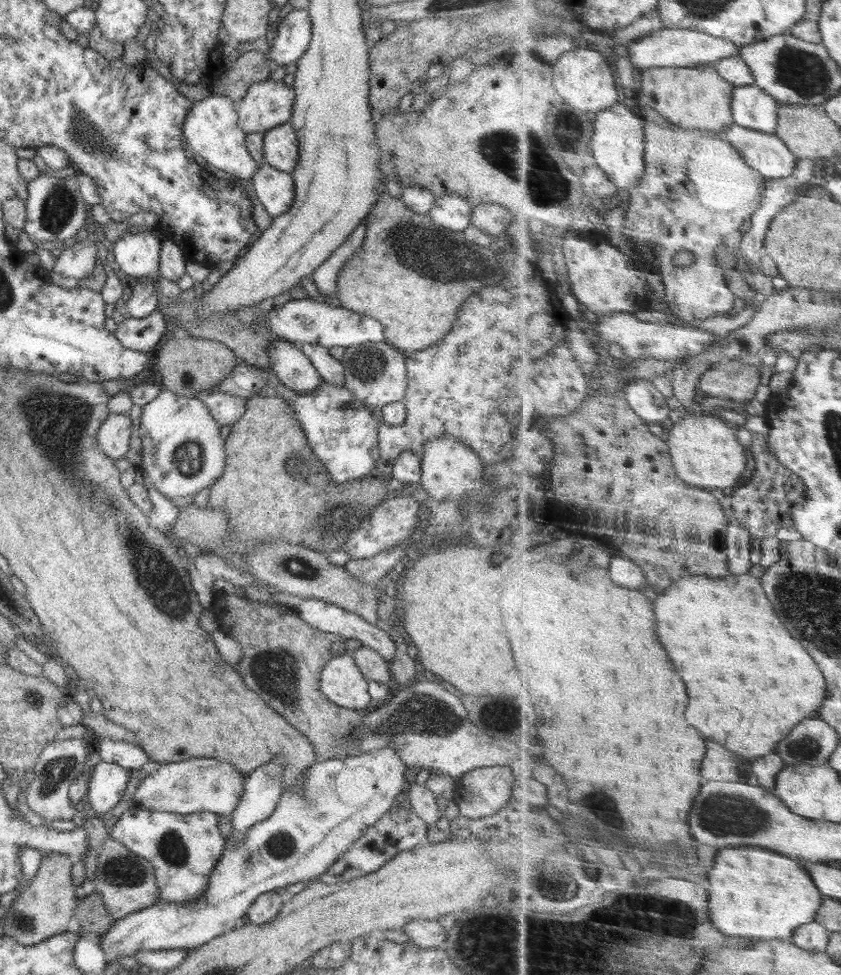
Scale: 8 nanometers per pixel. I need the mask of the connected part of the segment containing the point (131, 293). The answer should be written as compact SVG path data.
M137 278L138 282L131 283L128 288L124 309L132 318L144 318L154 310L158 300L156 300L157 281L154 278Z

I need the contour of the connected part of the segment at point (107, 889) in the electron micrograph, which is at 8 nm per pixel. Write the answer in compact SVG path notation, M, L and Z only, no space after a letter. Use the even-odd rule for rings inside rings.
M108 837L104 841L104 846L99 855L96 877L92 880L94 890L100 894L108 914L115 920L130 913L138 912L143 908L148 908L160 900L160 888L156 884L152 864L136 856L136 854L131 854L129 851L124 844Z

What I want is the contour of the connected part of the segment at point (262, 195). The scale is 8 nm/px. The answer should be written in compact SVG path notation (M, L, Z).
M265 162L251 178L251 182L253 194L271 217L283 215L292 206L295 197L295 184L290 173L281 172Z

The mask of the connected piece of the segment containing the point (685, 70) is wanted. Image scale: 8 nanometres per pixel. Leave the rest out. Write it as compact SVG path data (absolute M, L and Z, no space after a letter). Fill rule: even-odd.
M715 64L698 67L652 67L643 71L640 105L651 107L684 129L726 133L735 126L733 105L737 86L726 80Z

